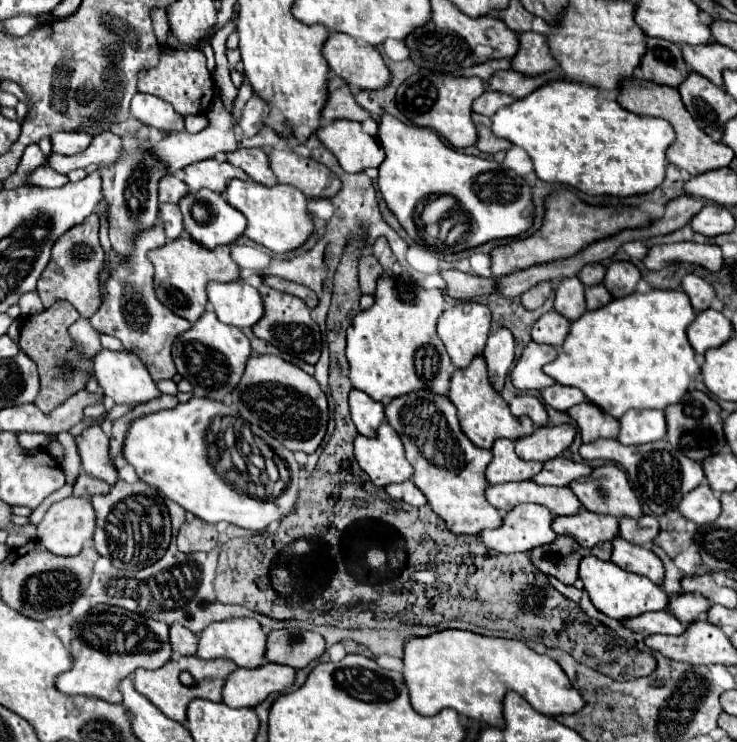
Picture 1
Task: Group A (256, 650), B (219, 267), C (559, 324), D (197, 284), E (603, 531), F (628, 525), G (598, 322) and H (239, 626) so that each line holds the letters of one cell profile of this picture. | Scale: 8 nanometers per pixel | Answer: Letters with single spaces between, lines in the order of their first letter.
A H
B D
C
E
F
G

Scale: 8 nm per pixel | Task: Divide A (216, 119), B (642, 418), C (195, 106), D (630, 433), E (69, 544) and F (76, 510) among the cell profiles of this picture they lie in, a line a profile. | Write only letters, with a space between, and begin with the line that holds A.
A
B D
C
E F

